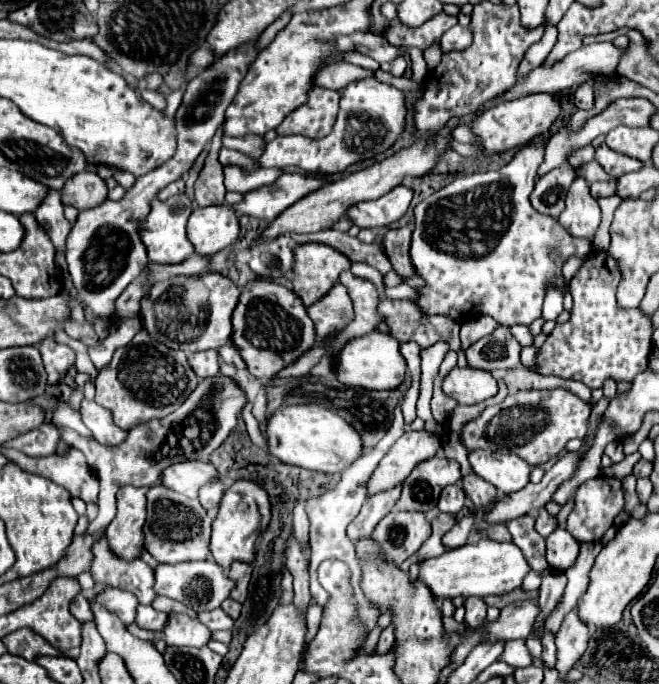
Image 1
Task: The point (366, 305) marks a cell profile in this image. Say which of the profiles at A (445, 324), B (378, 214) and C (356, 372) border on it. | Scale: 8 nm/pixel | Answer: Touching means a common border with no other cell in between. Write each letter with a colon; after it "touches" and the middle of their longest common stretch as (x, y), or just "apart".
A: touches (378, 312)
B: apart
C: touches (354, 338)

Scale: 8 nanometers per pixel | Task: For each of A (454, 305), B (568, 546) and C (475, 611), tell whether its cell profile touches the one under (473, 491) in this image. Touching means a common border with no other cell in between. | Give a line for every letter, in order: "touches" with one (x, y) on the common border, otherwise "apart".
A: apart
B: apart
C: apart

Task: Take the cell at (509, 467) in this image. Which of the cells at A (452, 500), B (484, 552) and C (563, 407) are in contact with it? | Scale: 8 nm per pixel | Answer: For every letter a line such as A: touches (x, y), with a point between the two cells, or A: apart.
A: apart
B: apart
C: touches (504, 453)

